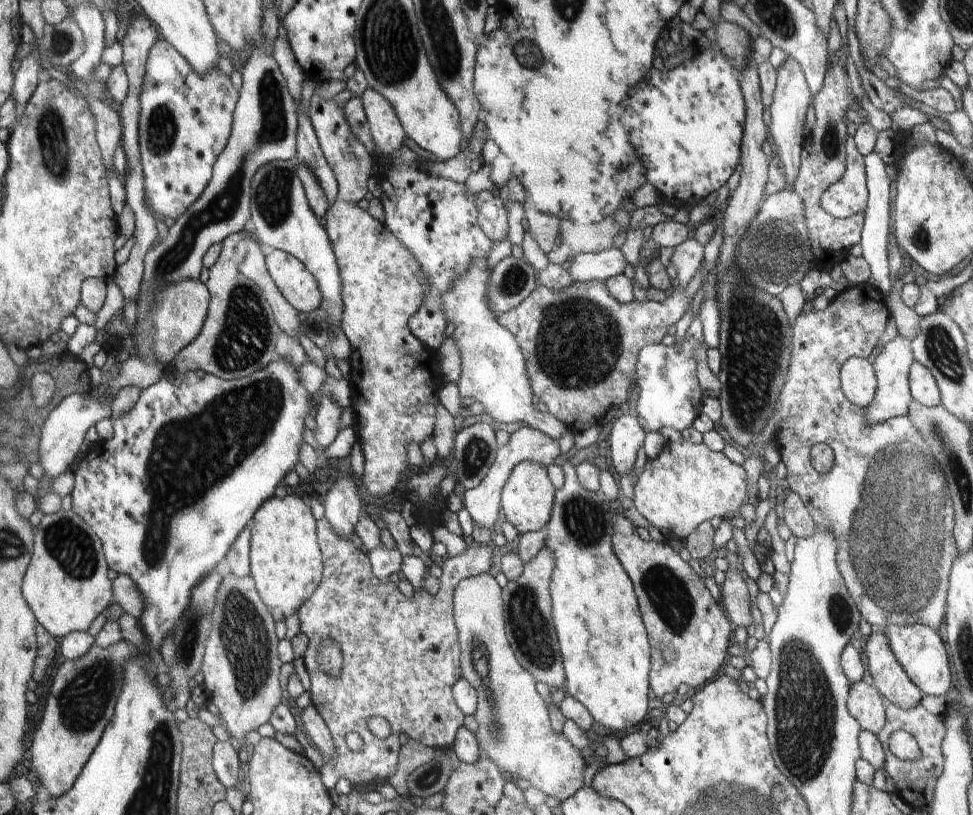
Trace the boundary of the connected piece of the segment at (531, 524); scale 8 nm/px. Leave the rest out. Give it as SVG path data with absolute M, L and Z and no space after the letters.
M521 462L514 466L501 494L501 508L506 520L519 534L536 532L546 527L554 504L555 488L548 478L547 468L536 462Z

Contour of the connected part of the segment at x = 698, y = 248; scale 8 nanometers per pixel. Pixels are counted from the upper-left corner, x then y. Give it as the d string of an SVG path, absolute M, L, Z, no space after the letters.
M689 238L686 242L675 246L671 258L672 264L678 270L675 284L685 289L701 267L704 256L705 247L693 238Z

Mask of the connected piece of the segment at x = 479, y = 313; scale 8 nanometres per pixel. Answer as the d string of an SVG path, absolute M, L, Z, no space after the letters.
M474 258L474 262L470 262L462 278L454 282L454 288L442 294L440 300L446 320L454 326L451 336L455 342L457 357L461 361L461 375L456 386L461 398L472 398L480 403L486 410L485 413L496 422L524 422L558 441L563 432L568 431L567 427L558 418L534 408L534 394L530 388L526 361L518 341L506 328L498 324L497 316L490 310L486 286L490 282L493 270L488 268L486 260L487 258Z

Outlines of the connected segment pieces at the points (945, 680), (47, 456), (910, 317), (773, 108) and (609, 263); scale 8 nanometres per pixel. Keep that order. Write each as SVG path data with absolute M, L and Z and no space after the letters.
M888 624L882 632L886 634L886 640L888 640L898 664L901 664L910 680L924 695L936 697L946 695L952 686L954 674L950 671L945 643L935 630L921 624L911 624L910 626Z
M69 394L56 405L54 410L45 418L38 442L38 462L41 464L44 475L55 480L66 472L68 466L76 460L80 446L84 442L84 436L91 426L104 419L110 419L110 403L100 402L98 398L92 398L88 394Z
M897 287L892 288L889 296L885 297L886 306L890 312L890 316L894 318L897 334L900 336L912 340L915 336L918 336L920 332L920 320L919 316L914 308L906 306L901 299L901 292L897 290Z
M788 56L786 62L782 66L775 68L777 70L777 85L773 94L773 101L770 107L771 121L769 126L769 140L776 144L778 148L778 158L782 162L784 168L784 176L786 176L786 188L793 190L794 180L798 176L798 168L803 151L803 126L806 124L806 114L811 104L812 92L806 84L802 66Z
M614 247L602 252L574 255L567 271L573 282L604 282L614 275L622 275L626 264L624 254Z

